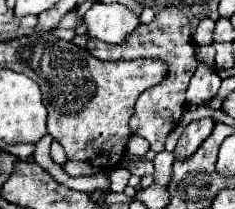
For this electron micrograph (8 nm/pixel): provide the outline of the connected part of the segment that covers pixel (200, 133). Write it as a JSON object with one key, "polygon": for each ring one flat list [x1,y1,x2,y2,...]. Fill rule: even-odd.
{"polygon":[[199,119,199,121,193,121,185,127,177,147,175,147,175,157,177,159,185,159,185,157,191,157,193,151,209,137,209,133,213,131,213,125,215,121,213,119]]}

